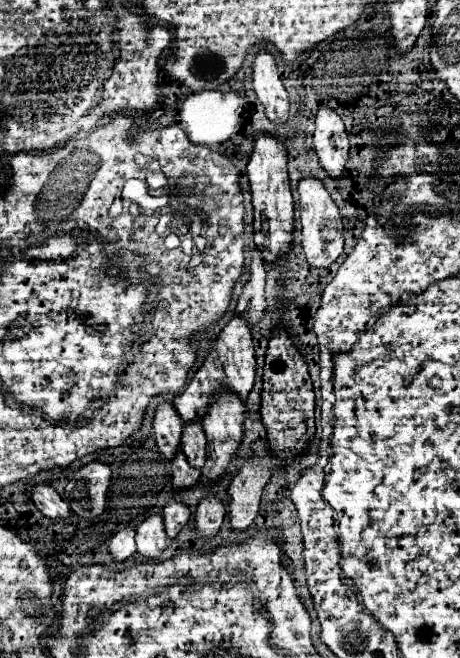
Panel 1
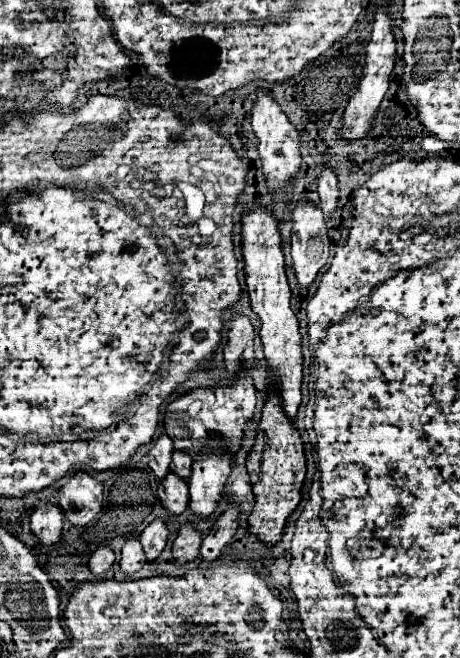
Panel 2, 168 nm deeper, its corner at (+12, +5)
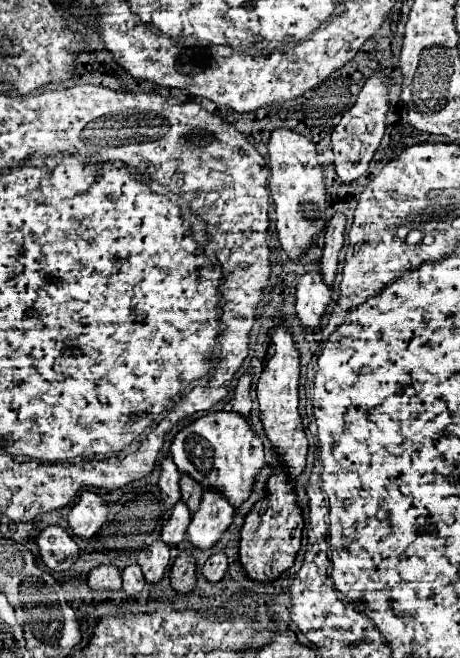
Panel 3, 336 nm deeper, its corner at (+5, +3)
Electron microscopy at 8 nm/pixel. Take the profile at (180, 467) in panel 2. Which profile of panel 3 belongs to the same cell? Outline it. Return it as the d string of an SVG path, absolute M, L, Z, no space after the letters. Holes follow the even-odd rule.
M181 477L181 495L183 495L183 503L187 505L187 509L191 513L195 513L199 509L199 503L201 503L201 497L203 497L203 487L193 481L191 477Z

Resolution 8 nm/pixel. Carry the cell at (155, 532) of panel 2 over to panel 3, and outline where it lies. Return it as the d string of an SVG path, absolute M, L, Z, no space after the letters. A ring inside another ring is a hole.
M157 539L151 547L139 551L137 565L141 567L143 577L149 585L159 583L165 575L167 565L169 565L169 547L161 539Z

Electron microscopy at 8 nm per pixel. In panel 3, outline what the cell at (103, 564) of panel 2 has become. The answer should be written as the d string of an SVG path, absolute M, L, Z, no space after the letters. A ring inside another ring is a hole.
M113 565L95 567L89 573L87 585L93 591L117 591L117 589L121 589L121 571L117 567L113 567Z

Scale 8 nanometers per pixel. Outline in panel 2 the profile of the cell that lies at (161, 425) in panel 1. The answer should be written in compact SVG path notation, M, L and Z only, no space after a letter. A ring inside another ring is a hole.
M162 433L156 441L154 441L154 447L150 449L150 453L148 453L148 465L150 465L150 469L156 473L156 477L158 479L162 479L166 473L168 473L168 469L170 469L170 459L172 459L172 451L174 451L174 447L172 447L172 439L166 435L166 433Z

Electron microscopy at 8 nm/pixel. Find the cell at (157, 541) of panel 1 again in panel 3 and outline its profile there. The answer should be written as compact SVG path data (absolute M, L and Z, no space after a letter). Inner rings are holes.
M129 565L123 571L123 587L121 589L127 593L127 599L131 599L131 601L137 599L139 593L145 589L145 579L137 565Z

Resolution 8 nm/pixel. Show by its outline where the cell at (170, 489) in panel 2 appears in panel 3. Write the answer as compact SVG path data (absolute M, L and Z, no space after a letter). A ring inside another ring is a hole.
M179 501L173 509L169 509L163 517L163 531L161 531L161 539L167 545L179 545L185 539L185 531L191 523L191 513L189 509L183 505L183 501Z

